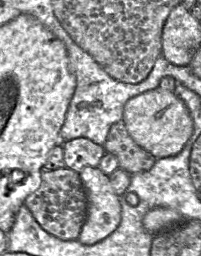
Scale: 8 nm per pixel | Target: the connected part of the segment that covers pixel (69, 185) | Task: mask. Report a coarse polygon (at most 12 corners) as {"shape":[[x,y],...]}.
{"shape":[[42,170],[24,205],[46,232],[76,240],[87,216],[81,178]]}

